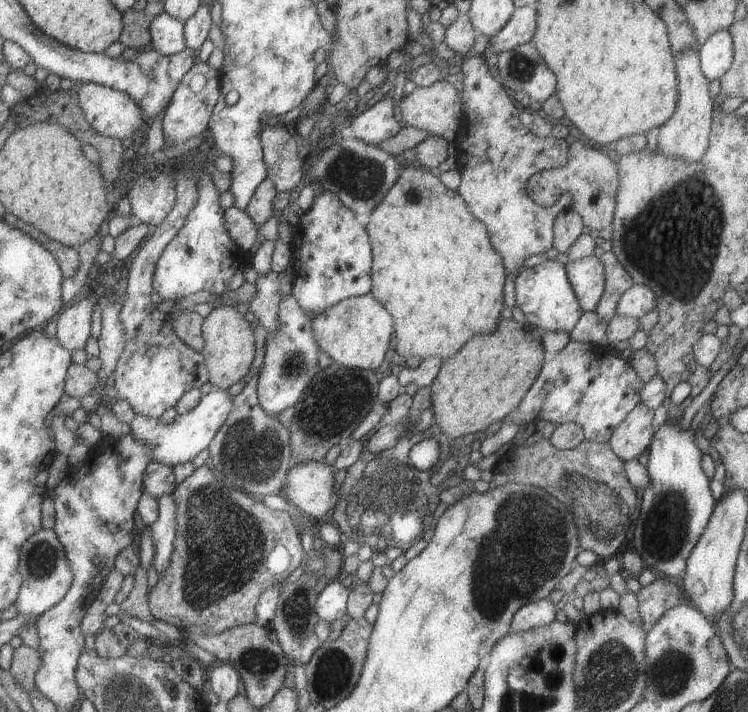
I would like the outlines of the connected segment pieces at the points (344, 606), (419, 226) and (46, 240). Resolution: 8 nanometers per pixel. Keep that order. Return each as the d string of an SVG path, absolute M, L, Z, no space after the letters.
M341 578L331 583L320 594L318 600L318 615L327 622L334 623L349 615L349 601L352 595L352 588L346 588Z
M409 163L400 180L396 182L396 186L394 186L394 188L390 190L390 194L386 196L386 200L384 200L370 216L370 222L367 228L369 229L370 236L373 238L375 255L374 273L372 274L374 282L372 294L377 300L384 303L394 316L395 332L399 338L397 353L402 358L410 359L417 356L423 359L423 361L426 361L433 357L441 357L442 359L446 358L446 360L448 360L448 358L454 358L474 336L494 334L494 330L496 330L496 326L498 326L498 320L500 320L500 316L502 316L502 310L504 310L505 262L502 262L502 256L500 256L500 252L498 252L494 246L493 235L490 234L489 226L474 214L474 211L469 207L469 203L459 190L452 190L452 188L446 186L446 183L442 180L438 171L430 170L419 164Z
M6 212L4 216L7 223L12 227L21 229L36 238L43 246L49 248L50 251L58 258L62 269L65 272L65 279L75 278L82 267L82 256L76 247L68 247L62 242L53 240L46 232L39 230L36 226L25 222L23 219L17 218L14 214Z

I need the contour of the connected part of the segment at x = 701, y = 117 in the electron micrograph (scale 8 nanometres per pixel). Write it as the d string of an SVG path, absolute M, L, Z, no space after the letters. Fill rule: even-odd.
M686 48L675 55L676 74L679 82L678 104L674 114L659 126L657 148L666 158L682 158L686 162L698 162L710 142L714 100L710 97L710 81L701 69L699 50Z

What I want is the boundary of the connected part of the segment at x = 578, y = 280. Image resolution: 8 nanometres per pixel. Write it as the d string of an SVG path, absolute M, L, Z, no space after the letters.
M596 256L569 261L565 271L582 311L594 311L605 290L605 269Z

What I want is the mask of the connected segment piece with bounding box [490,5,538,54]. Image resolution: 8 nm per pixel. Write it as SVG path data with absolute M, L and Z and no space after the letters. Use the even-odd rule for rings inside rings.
M532 5L517 8L513 17L510 18L509 24L500 33L492 37L490 50L500 54L500 52L506 52L506 50L532 41L537 22L537 7Z

